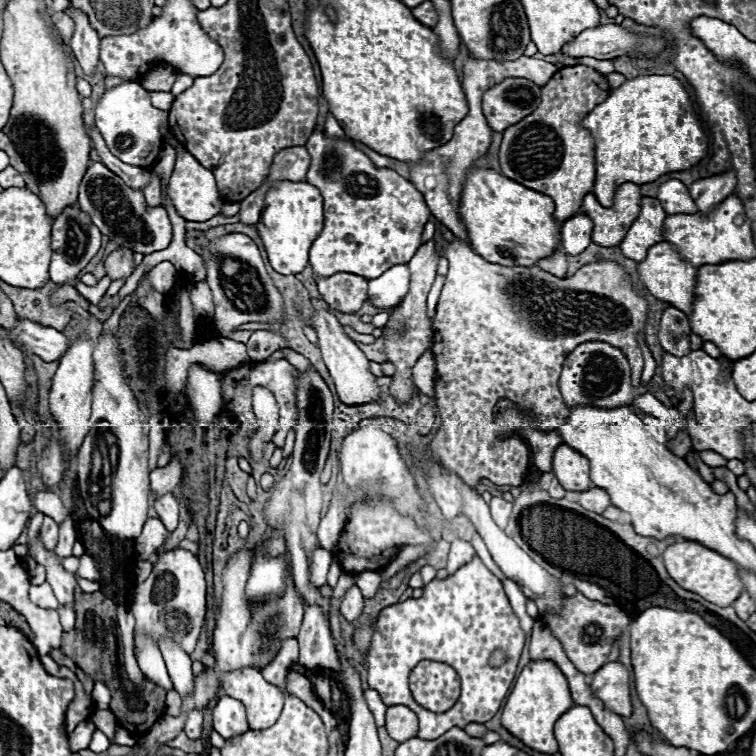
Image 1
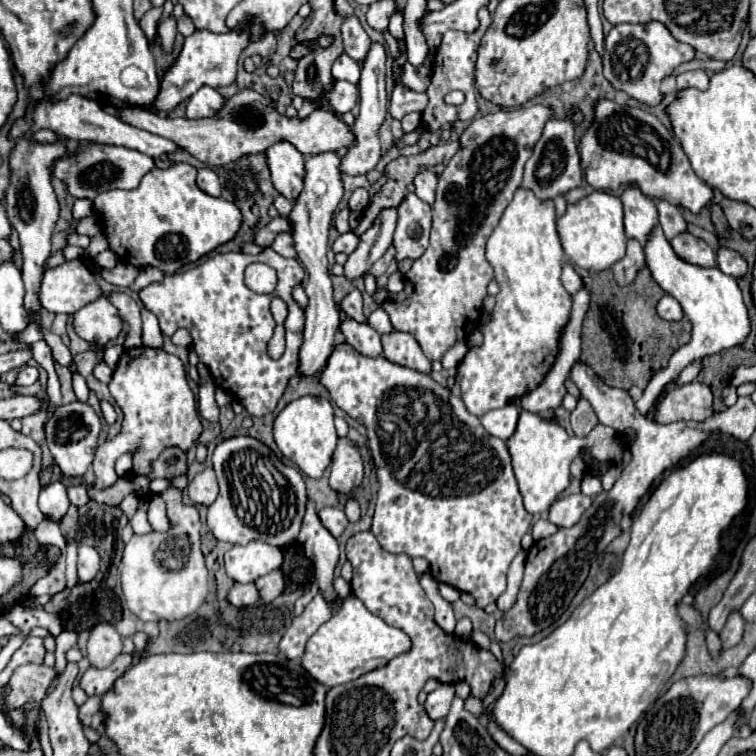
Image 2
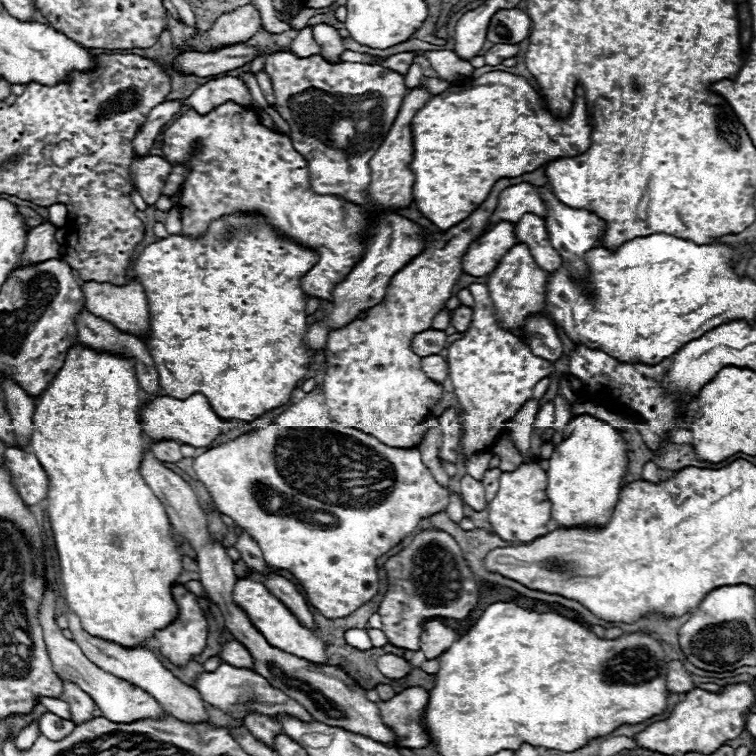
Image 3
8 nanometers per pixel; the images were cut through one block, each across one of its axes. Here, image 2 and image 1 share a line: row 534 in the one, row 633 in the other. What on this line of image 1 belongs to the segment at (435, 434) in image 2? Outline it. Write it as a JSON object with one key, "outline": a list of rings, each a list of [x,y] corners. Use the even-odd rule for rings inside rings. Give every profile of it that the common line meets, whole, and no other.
{"outline":[[[474,556],[452,578],[426,584],[422,598],[410,598],[380,612],[368,652],[368,686],[380,694],[386,706],[404,704],[416,712],[420,720],[416,738],[436,740],[450,728],[464,728],[470,722],[484,724],[500,710],[514,680],[522,648],[524,632],[510,608],[502,582]],[[498,648],[506,652],[506,664],[492,668],[488,660]],[[422,660],[442,662],[456,670],[462,690],[458,706],[446,712],[430,712],[414,702],[408,690],[408,674]]]}

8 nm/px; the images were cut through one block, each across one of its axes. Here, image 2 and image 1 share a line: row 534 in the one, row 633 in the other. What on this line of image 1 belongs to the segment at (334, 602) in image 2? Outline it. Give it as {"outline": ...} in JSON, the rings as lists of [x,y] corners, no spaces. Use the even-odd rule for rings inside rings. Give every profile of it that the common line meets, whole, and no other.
{"outline":[[[306,606],[300,634],[300,664],[306,668],[334,668],[342,670],[336,642],[330,630],[328,614],[320,606]]]}

